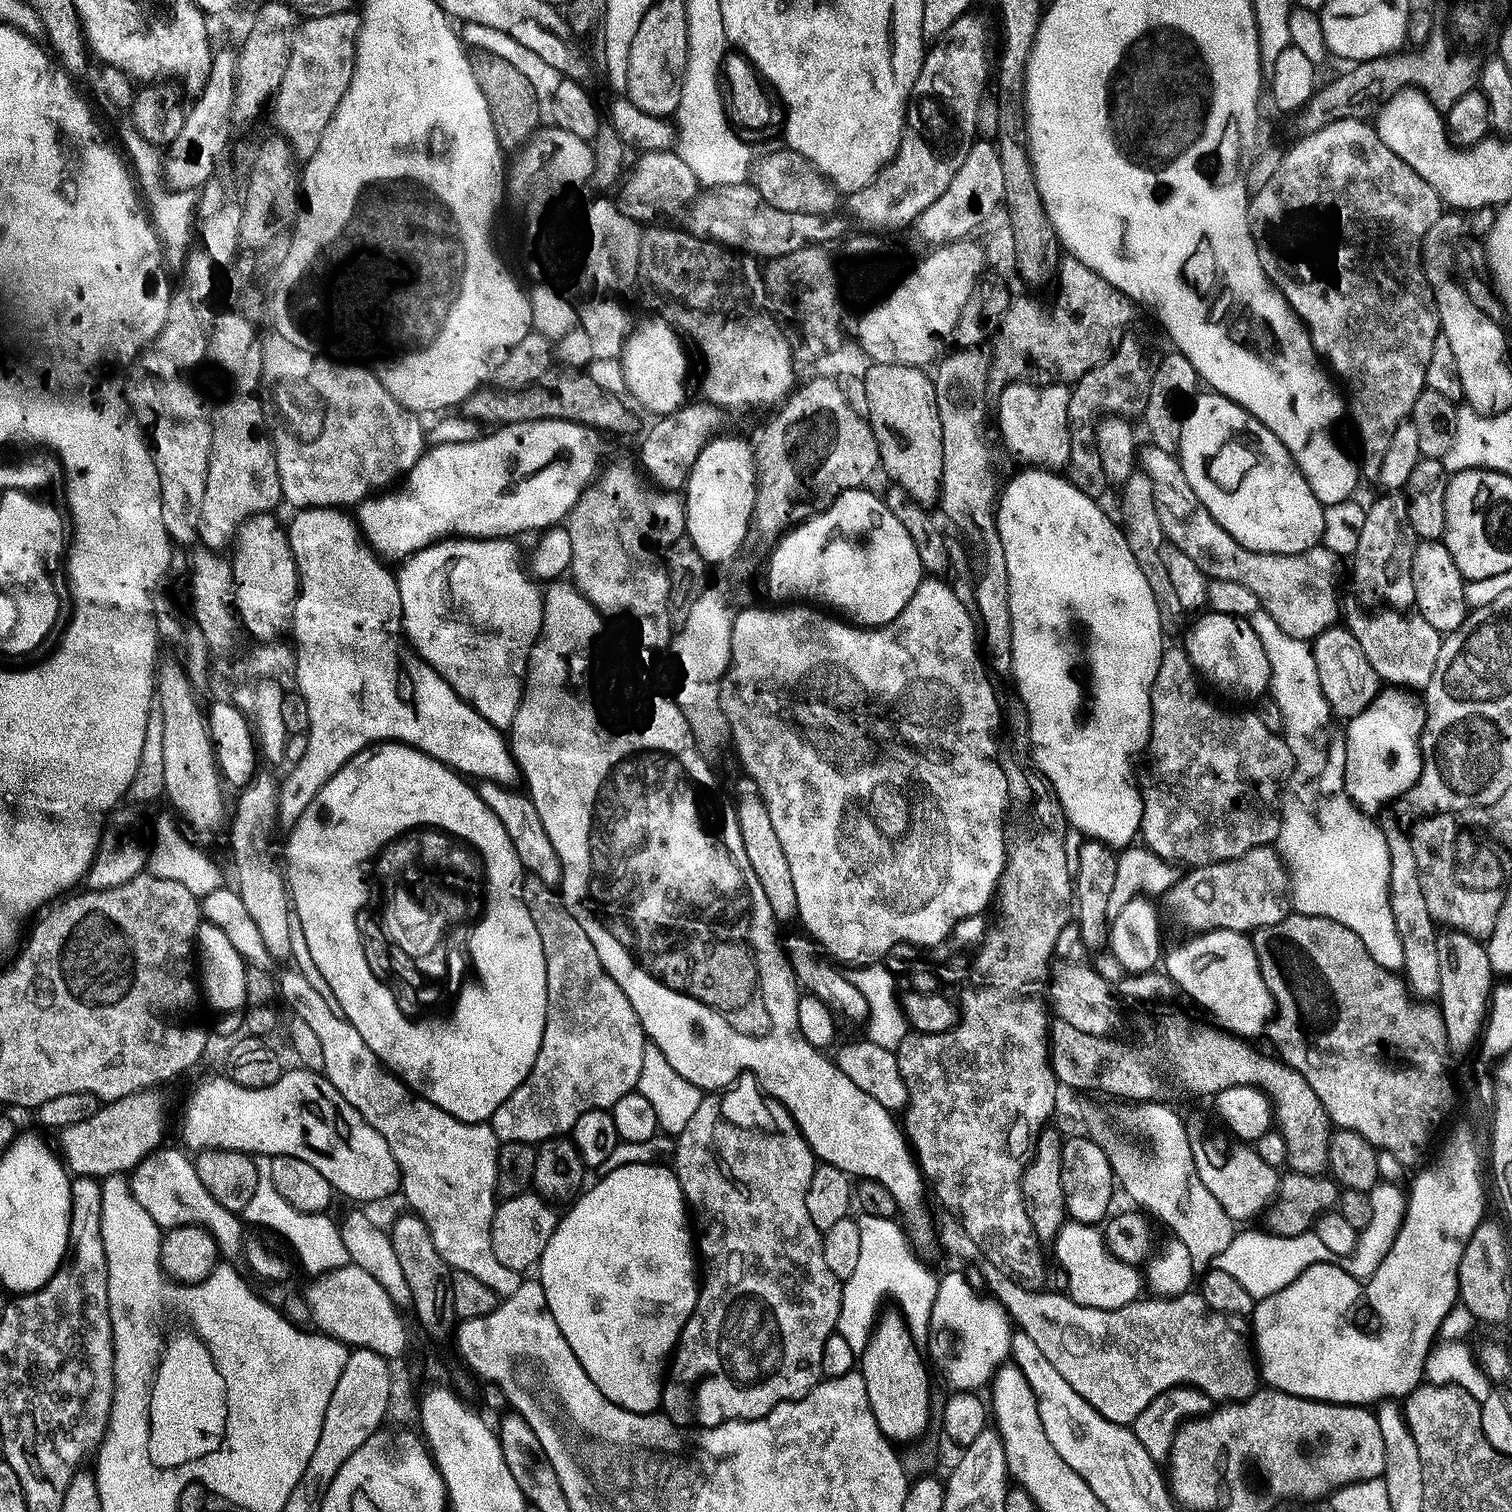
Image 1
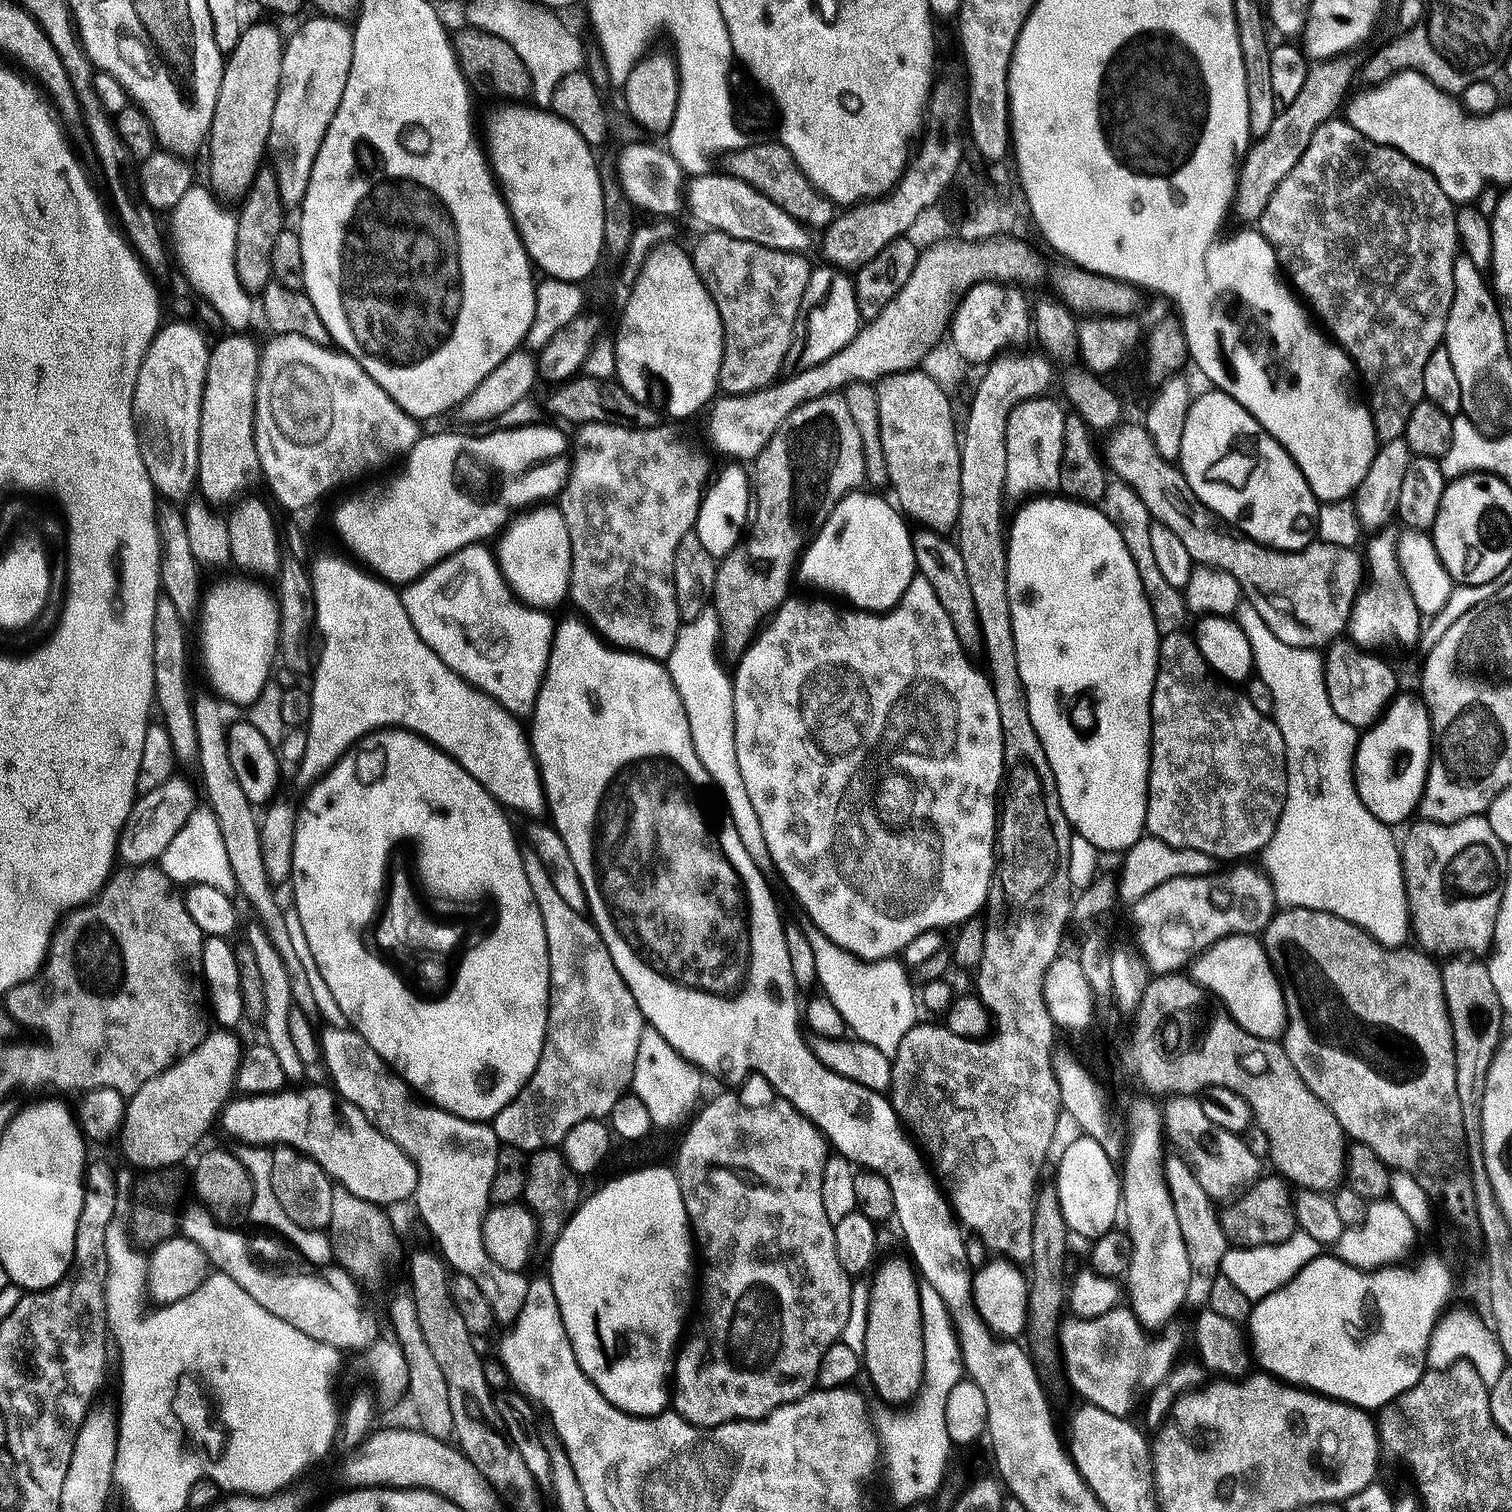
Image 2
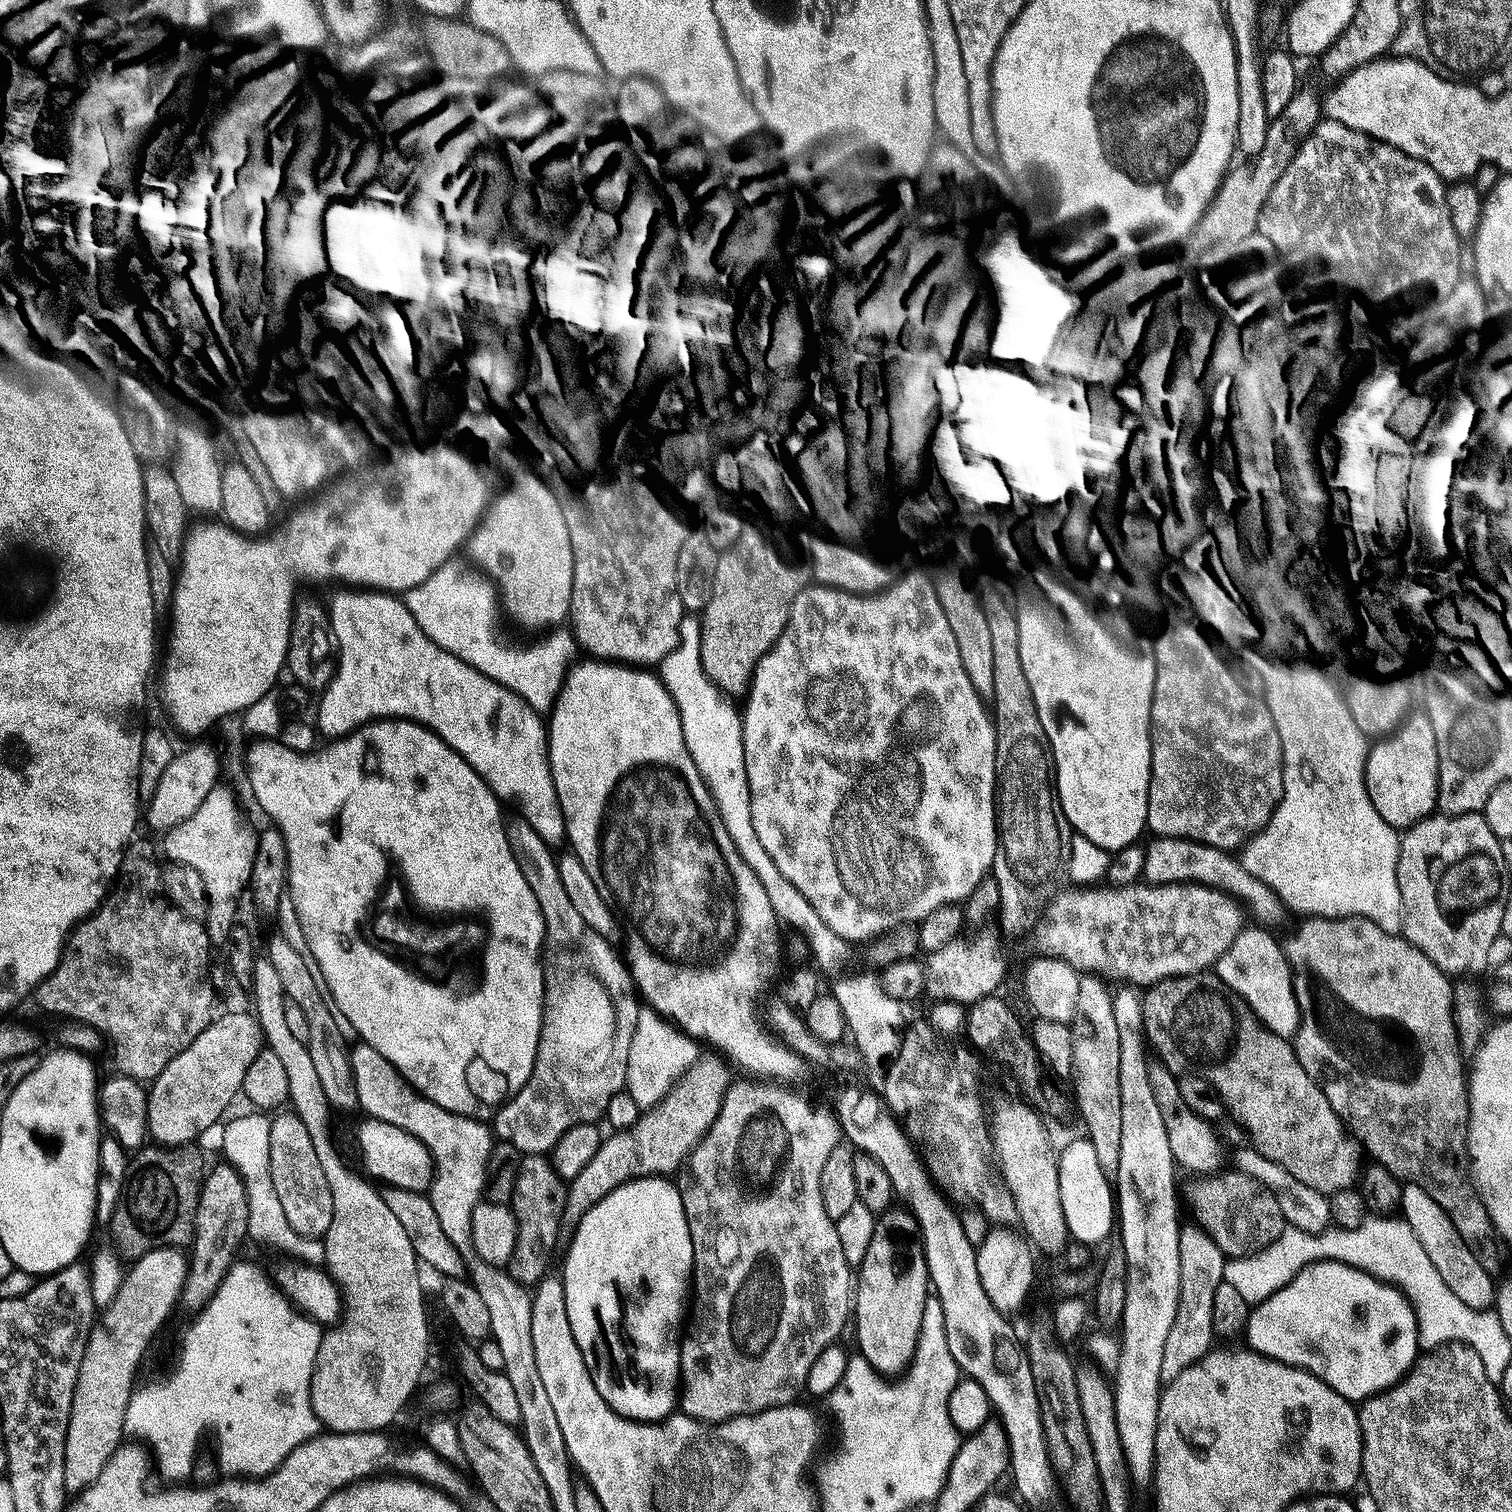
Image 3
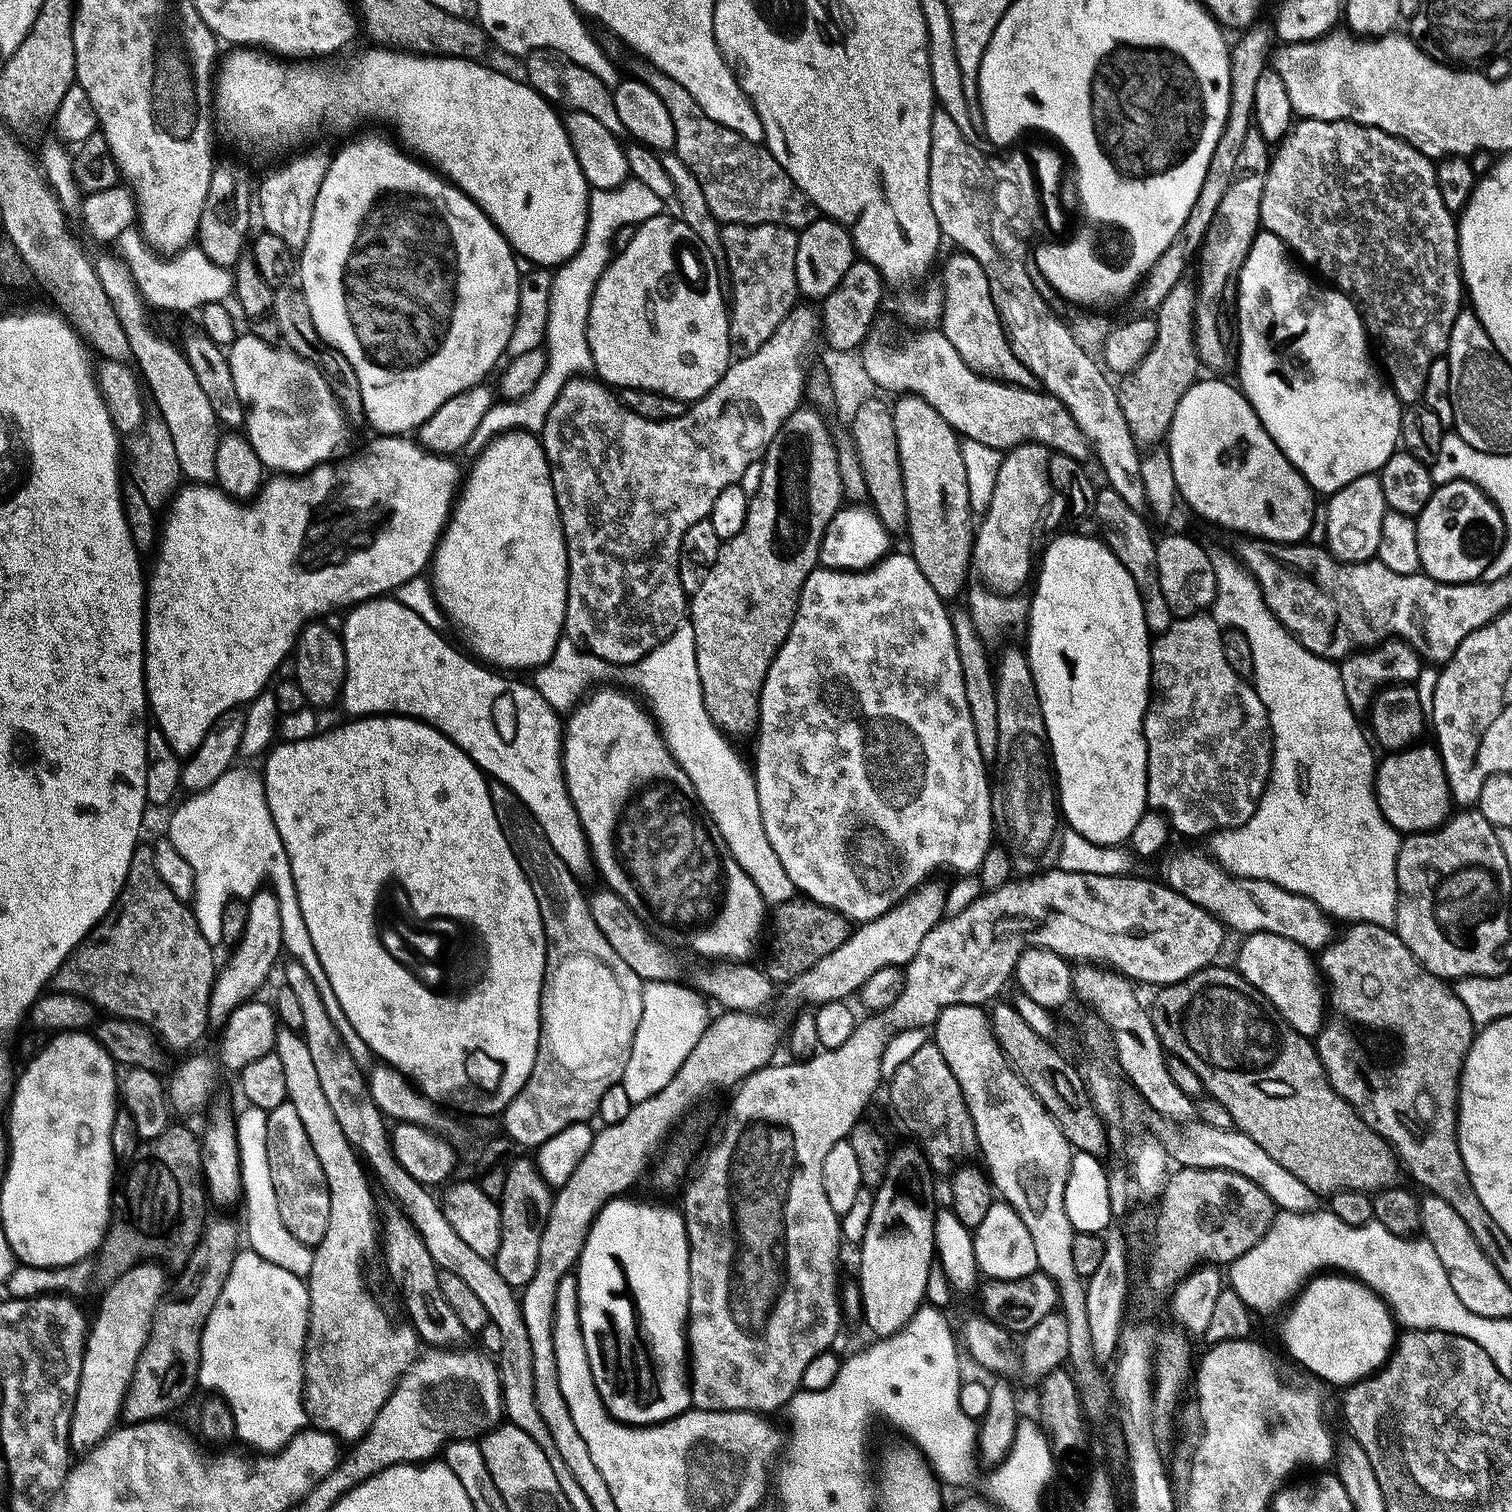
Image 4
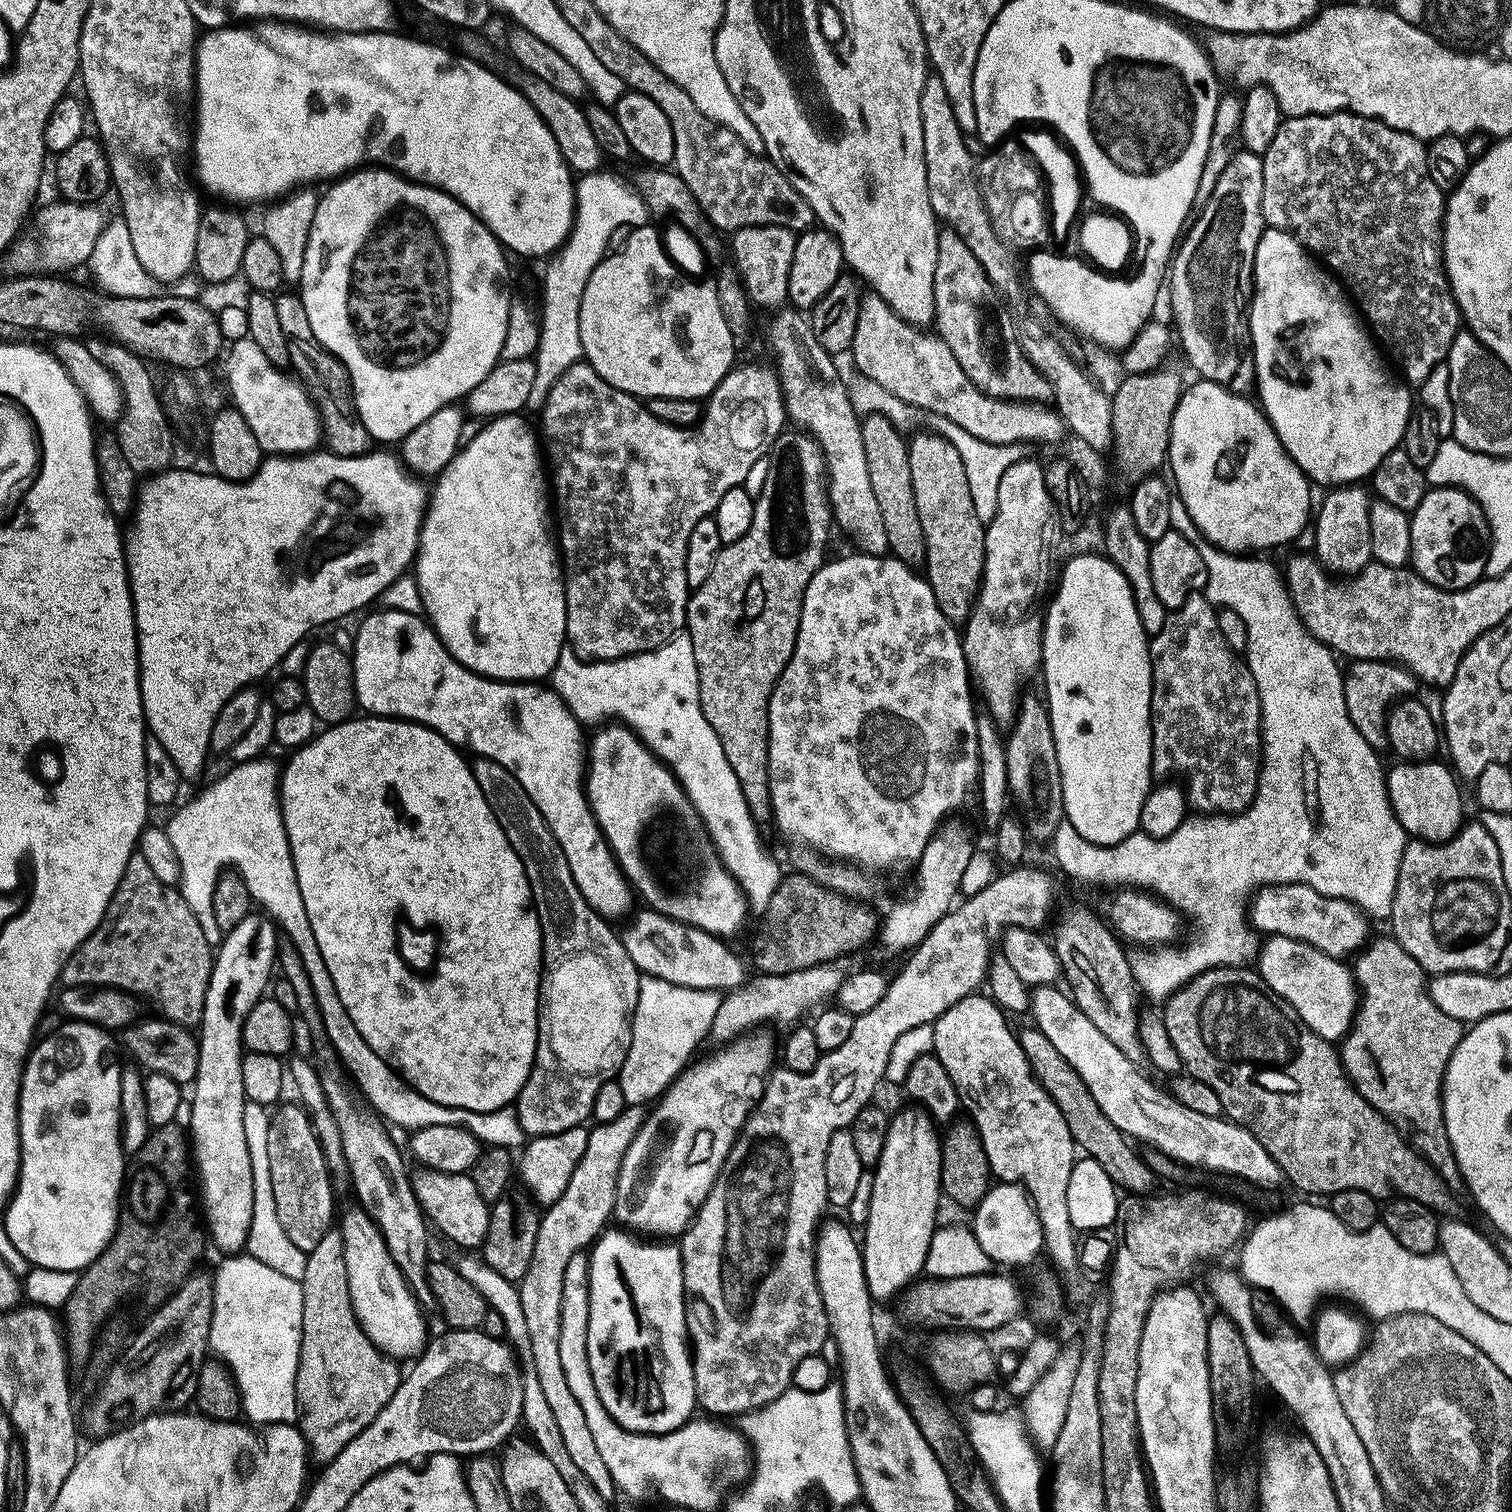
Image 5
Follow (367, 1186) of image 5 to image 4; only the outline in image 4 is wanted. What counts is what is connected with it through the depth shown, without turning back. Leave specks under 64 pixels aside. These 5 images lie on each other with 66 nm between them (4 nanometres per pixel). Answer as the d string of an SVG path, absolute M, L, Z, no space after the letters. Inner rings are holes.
M395 1210L382 1220L382 1256L388 1263L388 1272L394 1283L400 1287L404 1295L404 1308L408 1311L411 1327L416 1329L417 1336L432 1350L460 1350L470 1340L466 1326L462 1326L458 1314L446 1298L442 1298L440 1285L441 1270L436 1267L434 1260L426 1248L426 1242L418 1230L411 1224L404 1213Z

